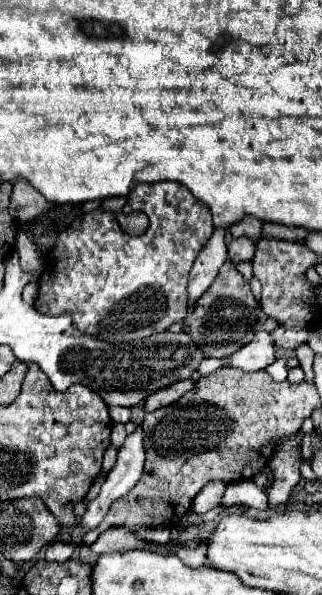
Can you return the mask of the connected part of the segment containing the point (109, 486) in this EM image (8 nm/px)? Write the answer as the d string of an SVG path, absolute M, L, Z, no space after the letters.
M138 425L134 433L130 433L124 441L124 445L118 449L118 459L116 465L112 467L112 471L108 473L100 495L88 503L88 509L82 517L82 525L86 529L94 529L98 527L98 523L102 521L102 517L106 515L108 507L124 497L142 477L142 469L144 469L144 431Z

